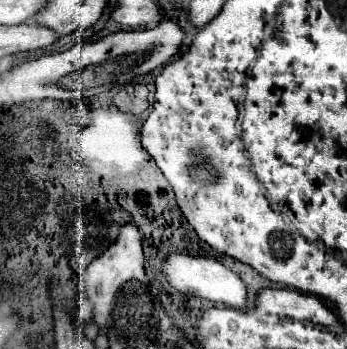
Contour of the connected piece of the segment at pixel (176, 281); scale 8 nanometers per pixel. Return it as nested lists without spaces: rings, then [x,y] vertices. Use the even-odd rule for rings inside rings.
[[[173,251],[163,259],[163,275],[167,277],[167,281],[171,283],[171,287],[175,287],[179,293],[189,293],[189,295],[197,295],[197,297],[205,297],[209,301],[215,303],[225,303],[229,307],[243,307],[245,305],[245,283],[227,267],[223,267],[219,261],[211,259],[211,257],[193,257],[187,253],[179,253]]]

